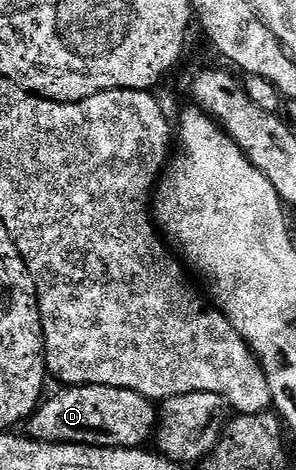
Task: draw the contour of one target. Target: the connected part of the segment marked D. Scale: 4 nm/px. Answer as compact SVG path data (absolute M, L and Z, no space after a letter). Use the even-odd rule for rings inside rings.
M68 385L57 395L49 394L27 420L27 438L40 443L77 443L91 447L130 447L140 449L146 439L151 440L158 422L158 407L155 402L142 393L130 389L118 389L110 385Z

